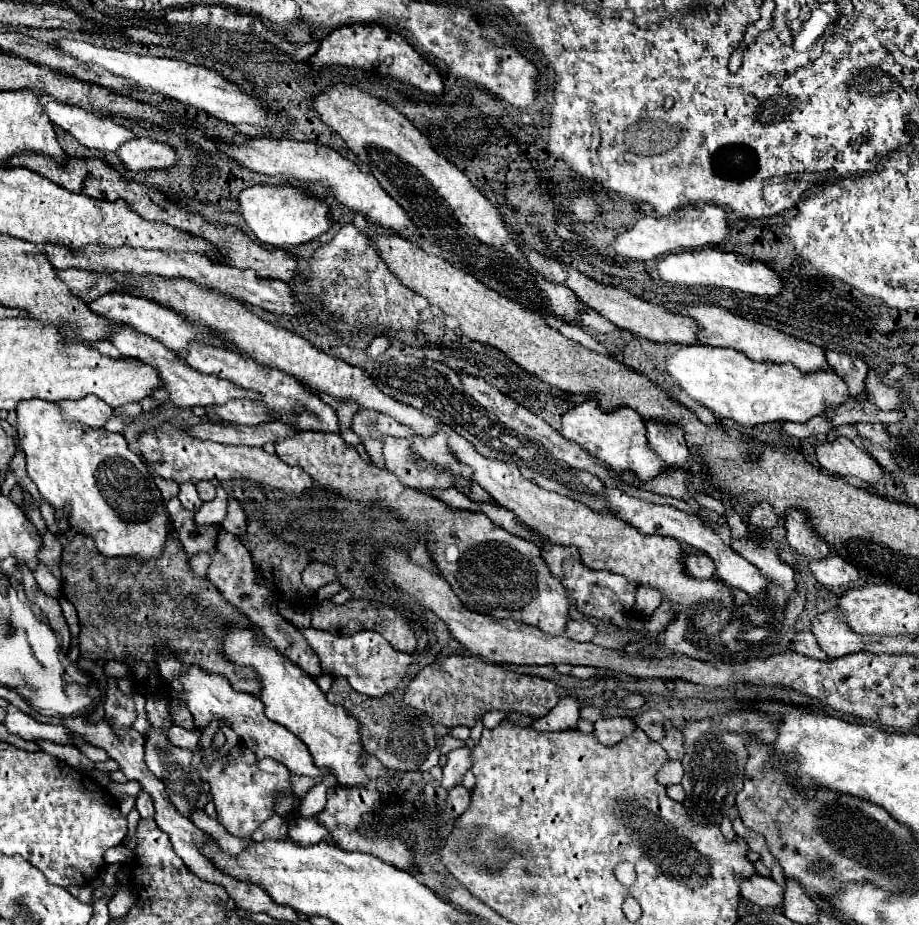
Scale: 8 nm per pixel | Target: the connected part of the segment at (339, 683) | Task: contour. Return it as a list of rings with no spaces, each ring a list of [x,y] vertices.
[[[337,677],[333,681],[333,687],[327,691],[327,701],[343,705],[359,721],[363,749],[375,755],[387,769],[417,771],[421,763],[427,759],[427,755],[437,747],[435,729],[429,723],[431,719],[427,715],[421,715],[419,711],[397,705],[393,695],[367,697],[353,691],[353,687],[349,687],[349,681],[345,677]]]

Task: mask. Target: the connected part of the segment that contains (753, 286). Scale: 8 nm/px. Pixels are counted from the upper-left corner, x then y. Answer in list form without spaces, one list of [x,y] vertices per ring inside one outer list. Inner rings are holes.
[[[701,249],[701,251],[683,251],[683,253],[673,253],[667,255],[663,261],[657,265],[659,275],[667,283],[679,283],[679,285],[711,285],[711,287],[727,287],[733,291],[745,291],[751,295],[759,297],[773,297],[779,295],[783,283],[781,277],[769,269],[761,261],[749,261],[739,253],[721,253],[715,249]]]

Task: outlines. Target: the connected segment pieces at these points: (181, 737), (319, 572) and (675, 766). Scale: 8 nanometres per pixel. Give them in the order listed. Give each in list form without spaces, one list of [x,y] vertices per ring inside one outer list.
[[[171,725],[169,731],[169,741],[177,747],[183,747],[183,749],[199,749],[199,739],[201,739],[201,731],[187,731],[183,727],[177,727],[177,725]]]
[[[309,563],[309,567],[303,571],[303,583],[311,589],[317,591],[319,587],[337,581],[337,569],[329,563]]]
[[[667,761],[663,767],[661,767],[661,771],[657,773],[657,781],[661,783],[661,785],[665,785],[665,787],[669,787],[669,785],[673,785],[673,783],[679,783],[683,779],[683,767],[681,767],[681,763],[679,761]]]

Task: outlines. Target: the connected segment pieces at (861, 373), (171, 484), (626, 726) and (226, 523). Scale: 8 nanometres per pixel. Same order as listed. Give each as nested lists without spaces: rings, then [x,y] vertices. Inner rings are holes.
[[[825,349],[825,355],[827,355],[827,363],[831,363],[831,367],[837,369],[847,383],[851,395],[858,395],[865,391],[867,365],[861,357],[831,351],[831,349]]]
[[[153,474],[154,482],[157,488],[160,490],[164,501],[168,501],[173,497],[176,497],[179,492],[179,485],[174,481],[165,481],[163,478]]]
[[[609,717],[609,719],[599,719],[595,723],[595,735],[603,745],[615,745],[625,735],[629,737],[633,731],[635,731],[635,723],[629,717]]]
[[[229,493],[229,505],[227,505],[227,515],[223,519],[223,529],[227,529],[233,535],[245,535],[247,529],[247,517],[245,511],[241,509],[241,503]]]

